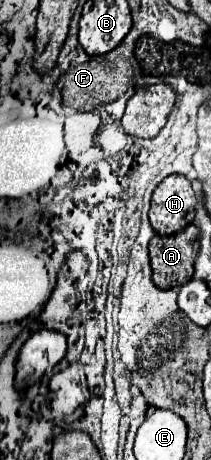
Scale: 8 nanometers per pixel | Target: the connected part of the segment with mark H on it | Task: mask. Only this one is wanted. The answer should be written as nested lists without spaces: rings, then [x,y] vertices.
[[[185,175],[165,177],[151,197],[149,221],[161,235],[171,235],[195,219],[195,193]]]

